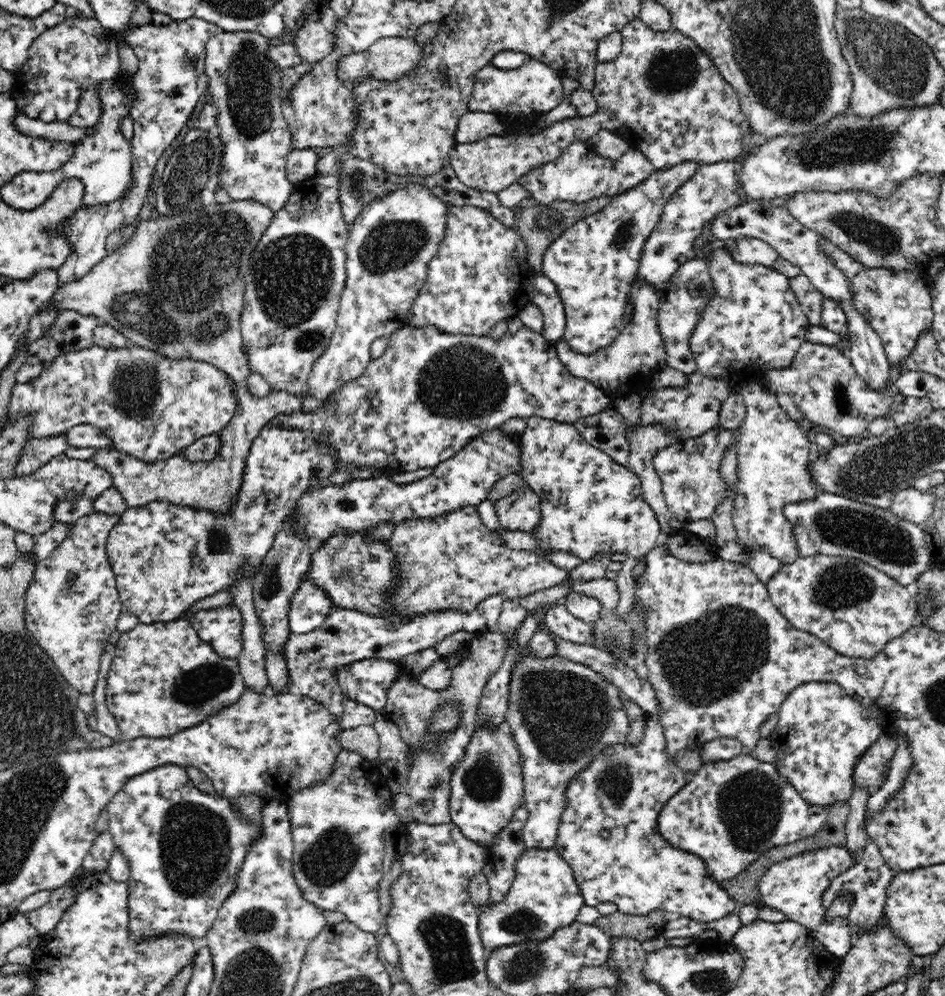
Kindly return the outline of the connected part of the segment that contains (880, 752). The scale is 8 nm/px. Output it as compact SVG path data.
M880 736L863 756L860 756L855 767L855 786L866 787L873 792L880 788L887 779L888 768L891 758L897 749L897 740L894 736Z

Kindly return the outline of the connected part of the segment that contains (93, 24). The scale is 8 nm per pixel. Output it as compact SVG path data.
M71 12L61 24L35 37L28 49L28 60L25 60L24 66L14 74L15 83L11 91L16 95L18 112L41 122L63 123L74 114L84 91L94 89L101 80L115 77L120 68L116 33L100 25L95 17L84 18Z

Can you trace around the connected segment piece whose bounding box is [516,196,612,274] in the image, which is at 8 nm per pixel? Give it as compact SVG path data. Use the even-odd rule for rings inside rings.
M600 196L600 198L584 203L556 201L523 208L516 232L518 232L522 240L526 243L527 261L536 274L540 274L542 271L544 252L550 244L552 244L564 230L568 230L572 224L578 222L581 218L583 219L586 218L586 216L600 212L600 209L603 209L611 201L611 198L612 196Z

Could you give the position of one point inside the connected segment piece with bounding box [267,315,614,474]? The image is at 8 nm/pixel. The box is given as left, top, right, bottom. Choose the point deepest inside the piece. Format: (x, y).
(430, 393)

